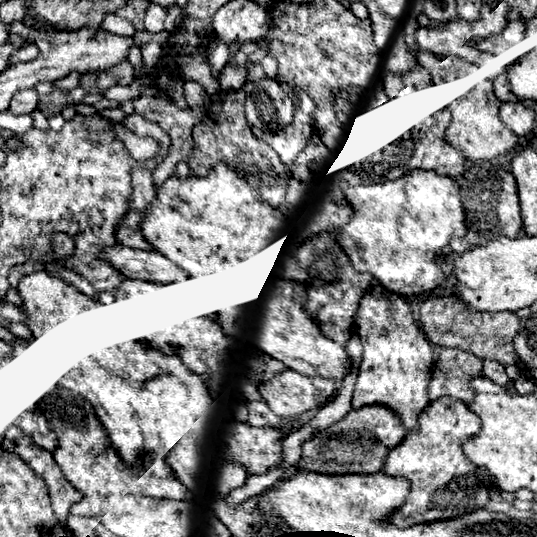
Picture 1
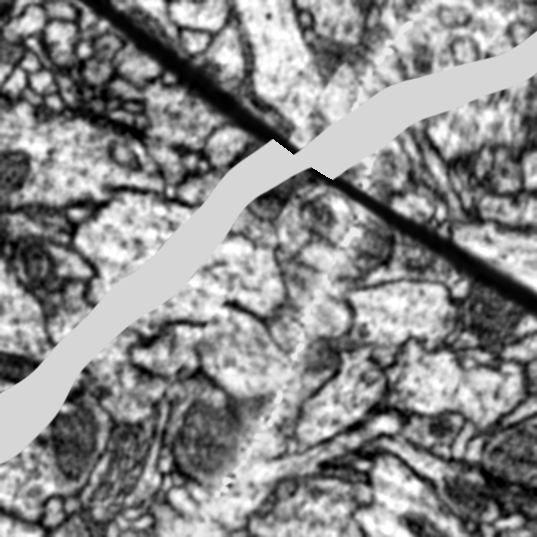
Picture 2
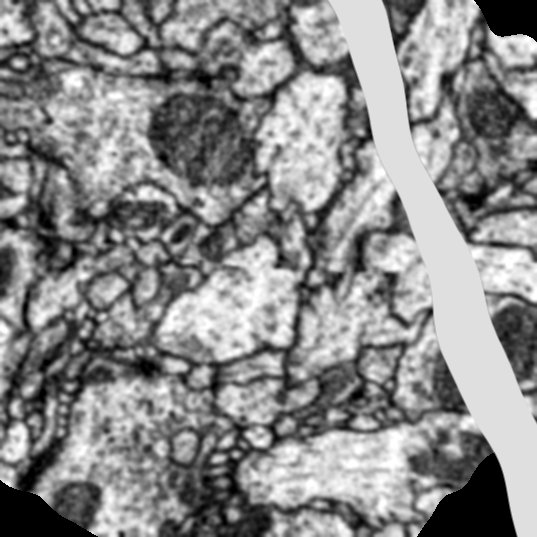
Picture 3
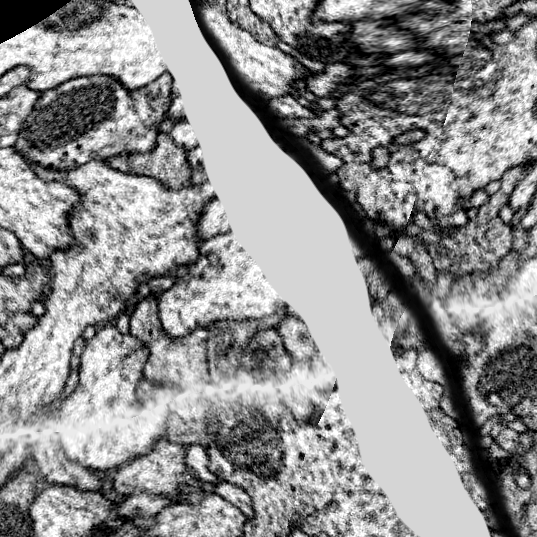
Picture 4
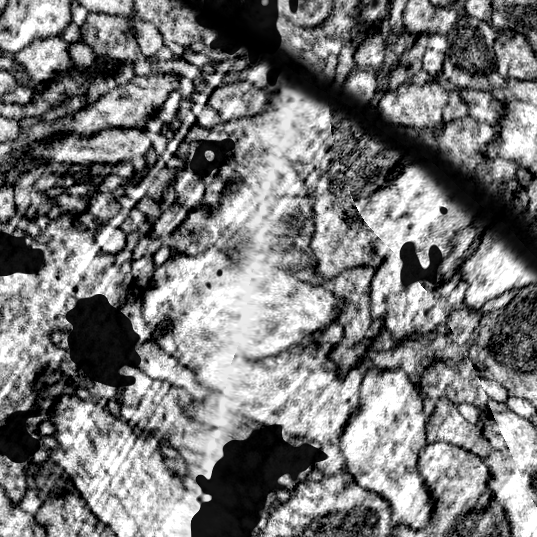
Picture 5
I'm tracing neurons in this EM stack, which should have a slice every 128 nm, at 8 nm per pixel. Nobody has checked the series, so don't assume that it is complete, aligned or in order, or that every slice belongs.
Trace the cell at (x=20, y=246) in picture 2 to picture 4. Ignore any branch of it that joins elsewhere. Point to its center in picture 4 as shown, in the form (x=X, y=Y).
(x=216, y=216)

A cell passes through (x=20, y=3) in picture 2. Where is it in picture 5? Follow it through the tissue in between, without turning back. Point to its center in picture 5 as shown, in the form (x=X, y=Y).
(x=48, y=61)

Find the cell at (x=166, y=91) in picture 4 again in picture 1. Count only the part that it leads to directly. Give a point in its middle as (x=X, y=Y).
(x=357, y=445)

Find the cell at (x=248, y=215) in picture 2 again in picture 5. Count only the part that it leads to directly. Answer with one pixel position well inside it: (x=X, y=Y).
(x=230, y=229)

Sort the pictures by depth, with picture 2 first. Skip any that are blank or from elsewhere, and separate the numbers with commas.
2, 1, 5, 3, 4

